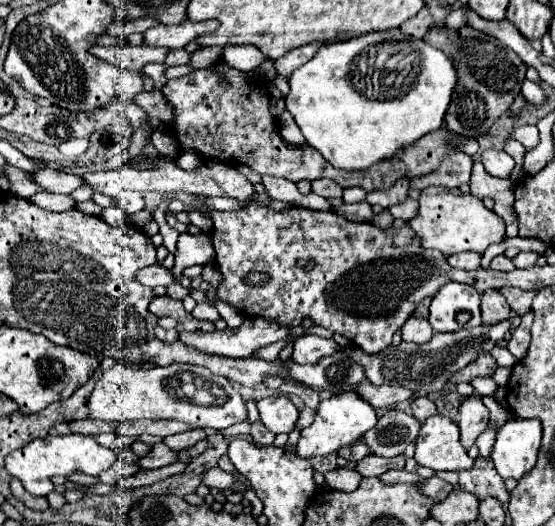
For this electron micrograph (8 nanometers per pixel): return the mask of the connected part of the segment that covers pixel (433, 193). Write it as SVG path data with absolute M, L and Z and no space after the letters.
M426 187L422 189L418 203L418 213L408 221L408 225L416 231L424 249L438 249L446 257L460 251L484 253L488 245L500 243L506 237L504 221L494 211L486 209L478 197L464 195L460 189Z

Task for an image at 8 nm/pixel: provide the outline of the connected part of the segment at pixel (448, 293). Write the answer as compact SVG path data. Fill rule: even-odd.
M450 281L432 297L430 325L434 331L470 329L480 323L480 293L474 287Z

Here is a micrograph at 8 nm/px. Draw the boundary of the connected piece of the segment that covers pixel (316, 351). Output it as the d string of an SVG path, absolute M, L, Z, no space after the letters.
M306 333L294 341L292 359L296 359L298 363L316 363L324 355L332 355L332 351L340 351L340 345L334 339Z

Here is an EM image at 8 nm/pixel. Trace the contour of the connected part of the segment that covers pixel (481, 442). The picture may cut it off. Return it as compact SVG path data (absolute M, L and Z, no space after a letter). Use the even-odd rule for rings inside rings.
M486 429L486 431L478 437L478 441L476 441L476 445L478 445L478 449L480 449L480 455L482 455L484 459L490 459L490 453L492 453L492 447L494 447L494 435L496 435L496 431Z

